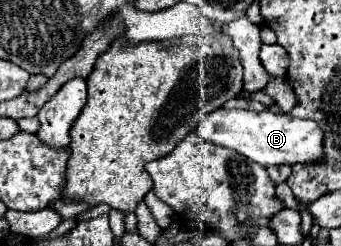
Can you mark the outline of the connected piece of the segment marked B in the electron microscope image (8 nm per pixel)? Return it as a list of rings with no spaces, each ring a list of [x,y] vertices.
[[[222,107],[206,115],[198,123],[196,133],[210,143],[234,149],[240,155],[264,167],[324,161],[324,131],[310,119],[296,119],[288,113],[276,113],[272,109],[256,113],[256,111]]]

